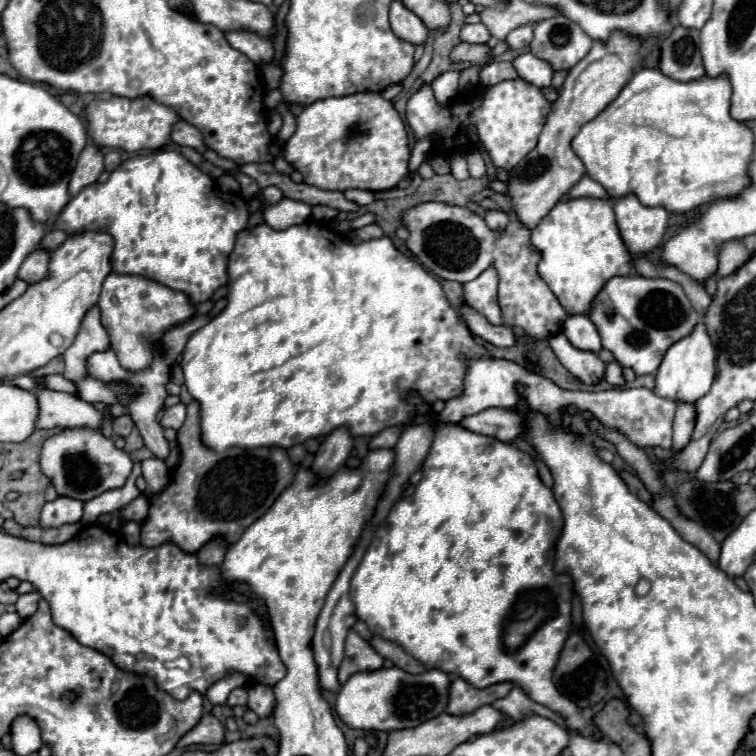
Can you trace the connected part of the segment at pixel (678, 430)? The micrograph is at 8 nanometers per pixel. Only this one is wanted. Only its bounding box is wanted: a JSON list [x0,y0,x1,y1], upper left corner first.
[672,402,696,452]

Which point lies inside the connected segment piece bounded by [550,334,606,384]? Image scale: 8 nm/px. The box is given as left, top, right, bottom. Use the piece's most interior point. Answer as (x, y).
(586, 366)

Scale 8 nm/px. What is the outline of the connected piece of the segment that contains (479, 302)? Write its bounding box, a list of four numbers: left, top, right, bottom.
[464,266,502,324]

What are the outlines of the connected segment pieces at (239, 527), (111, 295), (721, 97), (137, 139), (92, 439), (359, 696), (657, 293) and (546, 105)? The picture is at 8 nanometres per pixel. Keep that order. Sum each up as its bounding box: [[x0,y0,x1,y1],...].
[[142,402,296,554],[98,272,194,370],[572,66,754,214],[86,96,180,152],[40,428,132,502],[336,668,450,732],[590,274,700,374],[405,78,550,170]]

